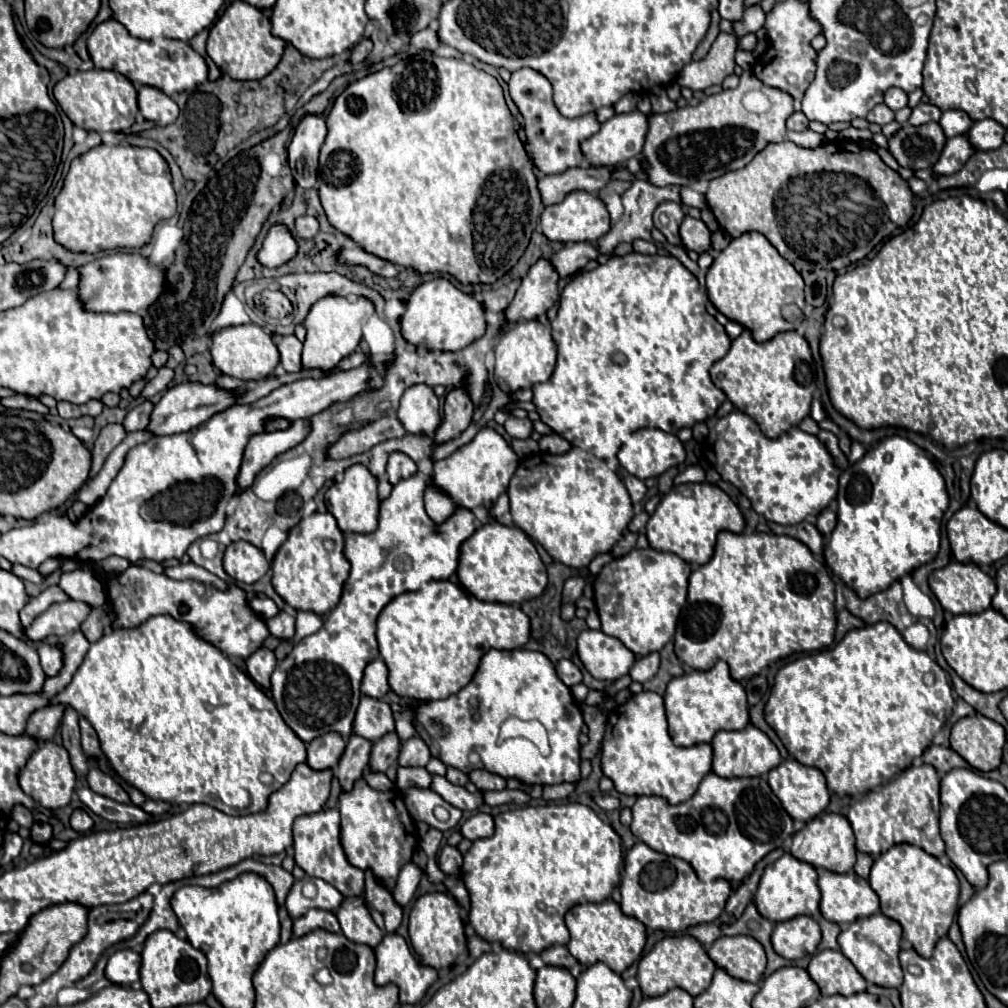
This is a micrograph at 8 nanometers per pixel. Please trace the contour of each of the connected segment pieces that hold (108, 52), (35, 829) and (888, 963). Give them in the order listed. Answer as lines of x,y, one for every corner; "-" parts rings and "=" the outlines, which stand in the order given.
117,20
101,22
91,32
87,40
87,50
95,68
115,70
129,78
131,82
155,86
167,96
183,90
193,90
193,86
207,80
207,64
203,56
197,54
187,42
169,38
153,38
151,42
143,42
133,38
=
35,822
31,826
31,840
35,840
37,844
45,844
49,838
51,838
51,826
49,824
=
877,912
873,916
851,922
845,930
841,930
837,942
839,942
839,950
843,952
843,956
851,960
851,964
857,968
857,972
867,982
873,982
883,988
899,988
901,986
903,970
899,966
899,942
901,942
899,922

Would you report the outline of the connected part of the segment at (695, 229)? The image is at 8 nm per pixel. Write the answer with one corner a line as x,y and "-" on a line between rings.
687,216
681,224
681,240
683,240
683,246
687,250
695,250
697,254
709,250
711,242
709,242
709,228
705,226
703,220
699,218
691,218

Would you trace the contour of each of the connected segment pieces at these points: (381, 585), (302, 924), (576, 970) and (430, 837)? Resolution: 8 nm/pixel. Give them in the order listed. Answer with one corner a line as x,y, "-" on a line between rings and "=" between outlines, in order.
417,472
407,480
399,480
393,486
389,498
381,500
377,530
371,534
351,532
345,536
343,554
351,564
351,572
343,586
339,604
325,616
323,626
315,634
305,636
301,642
295,644
291,654
281,662
281,668
277,666
271,676
271,694
275,698
277,710
283,716
283,720
289,724
289,728
303,742
311,742
313,738
327,732
339,732
343,734
345,740
351,736
353,718
361,696
359,686
361,686
363,670
367,662
379,656
377,638
375,638
375,622
379,612
385,608
385,604
389,604
395,596
403,592
421,590
423,584
431,580
451,578
459,564
459,546
481,526
481,520
471,510
457,510
457,514
453,514
449,522
441,522
441,526
437,526
427,516
423,506
425,486
429,486
429,474
423,472
=
307,910
301,918
293,920
293,936
295,938
305,936
317,928
327,930
327,932
335,932
335,934
341,932
337,916
333,912
327,912
327,910
=
555,944
547,950
541,952
541,958
545,964
549,966
561,966
561,968
567,968
571,970
571,974
577,978
582,972
582,966
579,966
579,962
569,954
567,946
561,946
561,944
=
429,828
429,832
425,834
420,840
420,847
429,858
435,858
437,862
437,853
439,850
439,844
441,844
441,832
437,828

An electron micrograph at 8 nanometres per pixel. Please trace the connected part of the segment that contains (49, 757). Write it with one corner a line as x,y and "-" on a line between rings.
43,742
31,754
31,758
27,760
25,768
19,774
19,784
21,784
23,792
27,796
31,796
41,808
47,808
47,810
57,810
57,808
67,806
71,800
71,794
75,790
75,782
77,782
77,778
69,764
67,750
55,742

